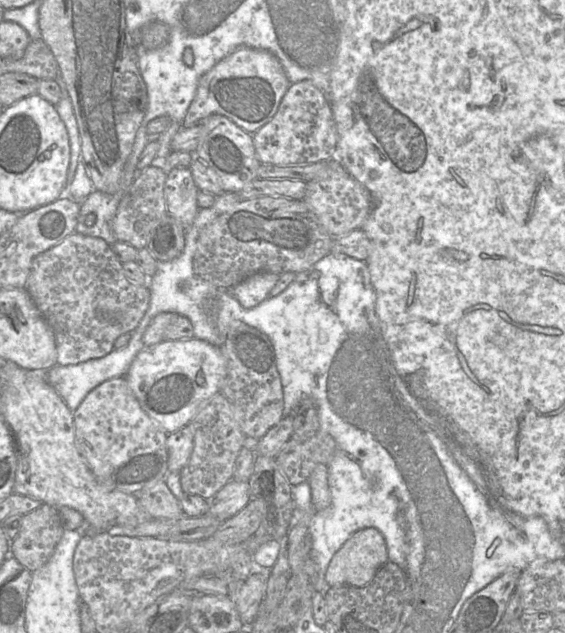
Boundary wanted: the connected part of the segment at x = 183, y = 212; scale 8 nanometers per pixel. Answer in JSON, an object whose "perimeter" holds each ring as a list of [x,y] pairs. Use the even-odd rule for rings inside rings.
{"perimeter":[[[175,167],[168,174],[164,184],[167,210],[185,229],[194,221],[199,211],[196,186],[191,170],[187,167]]]}

